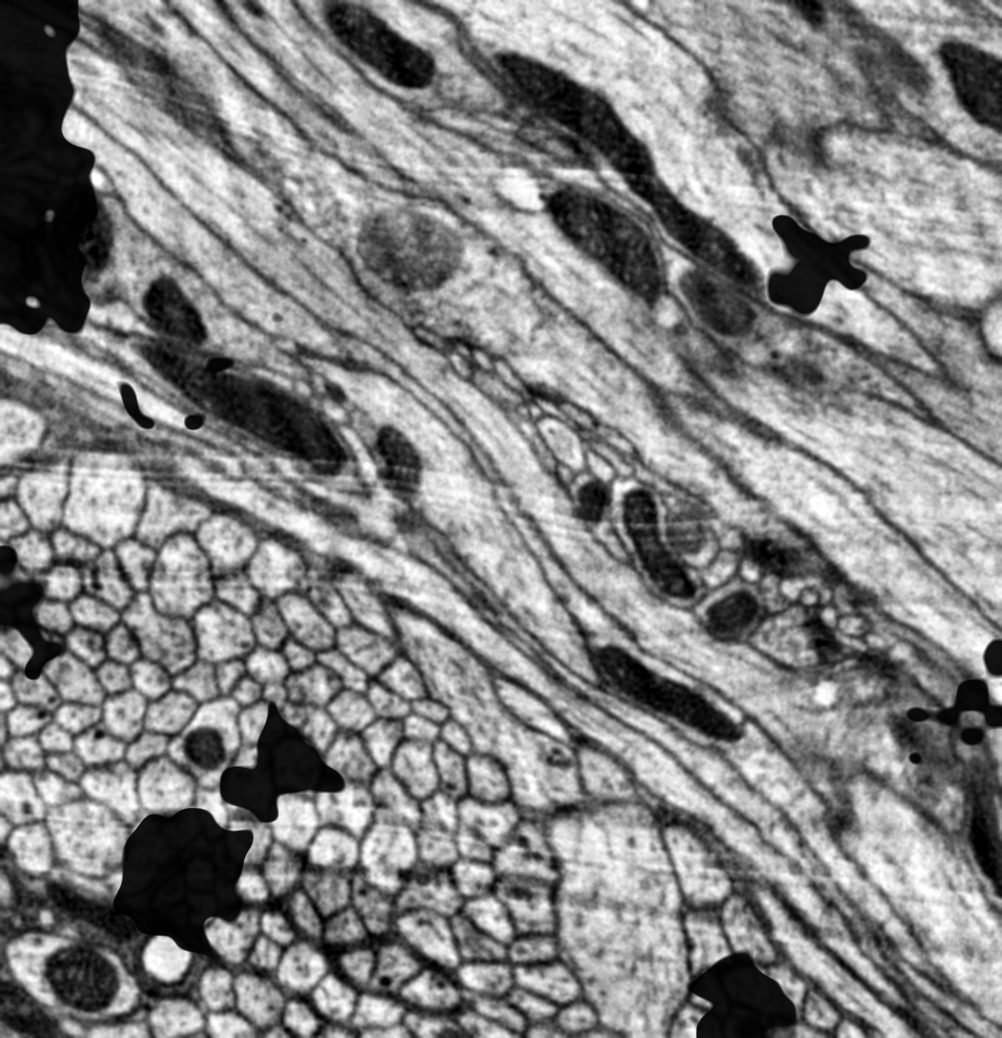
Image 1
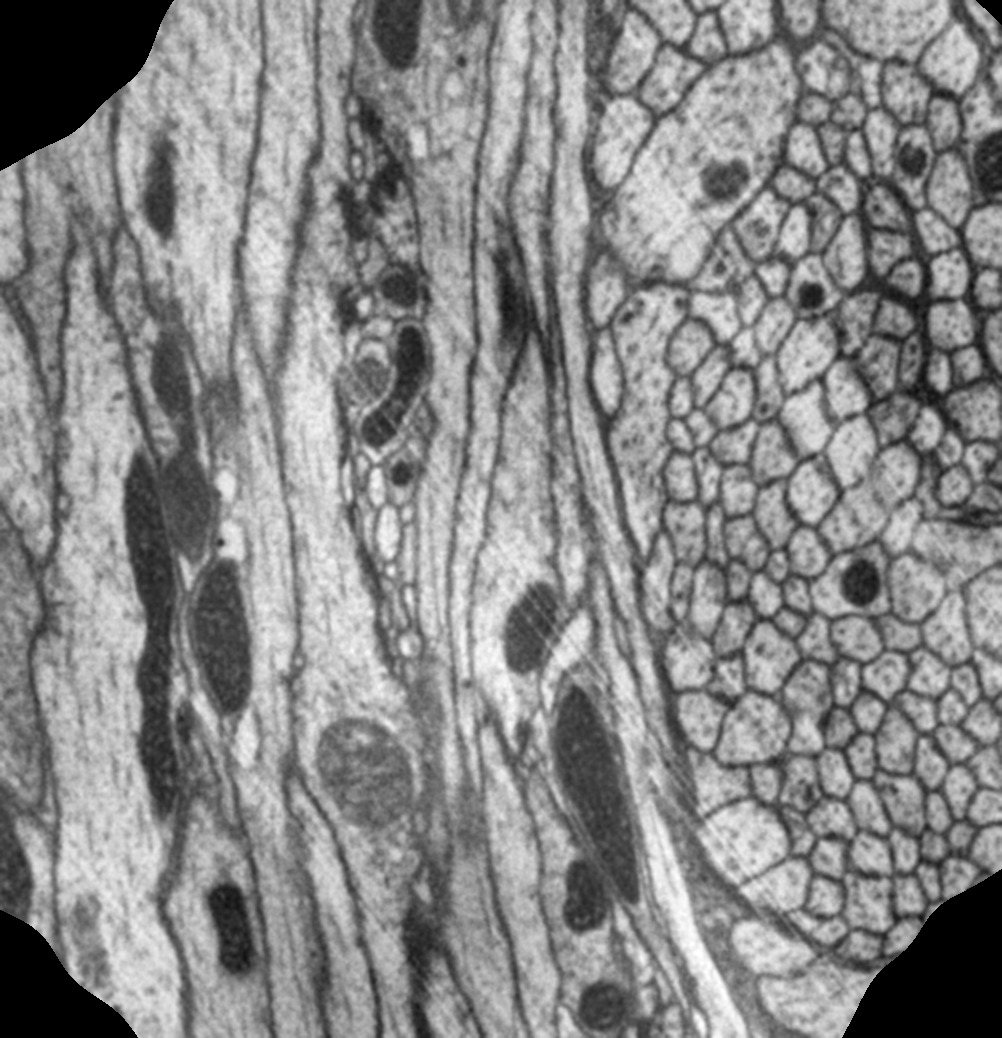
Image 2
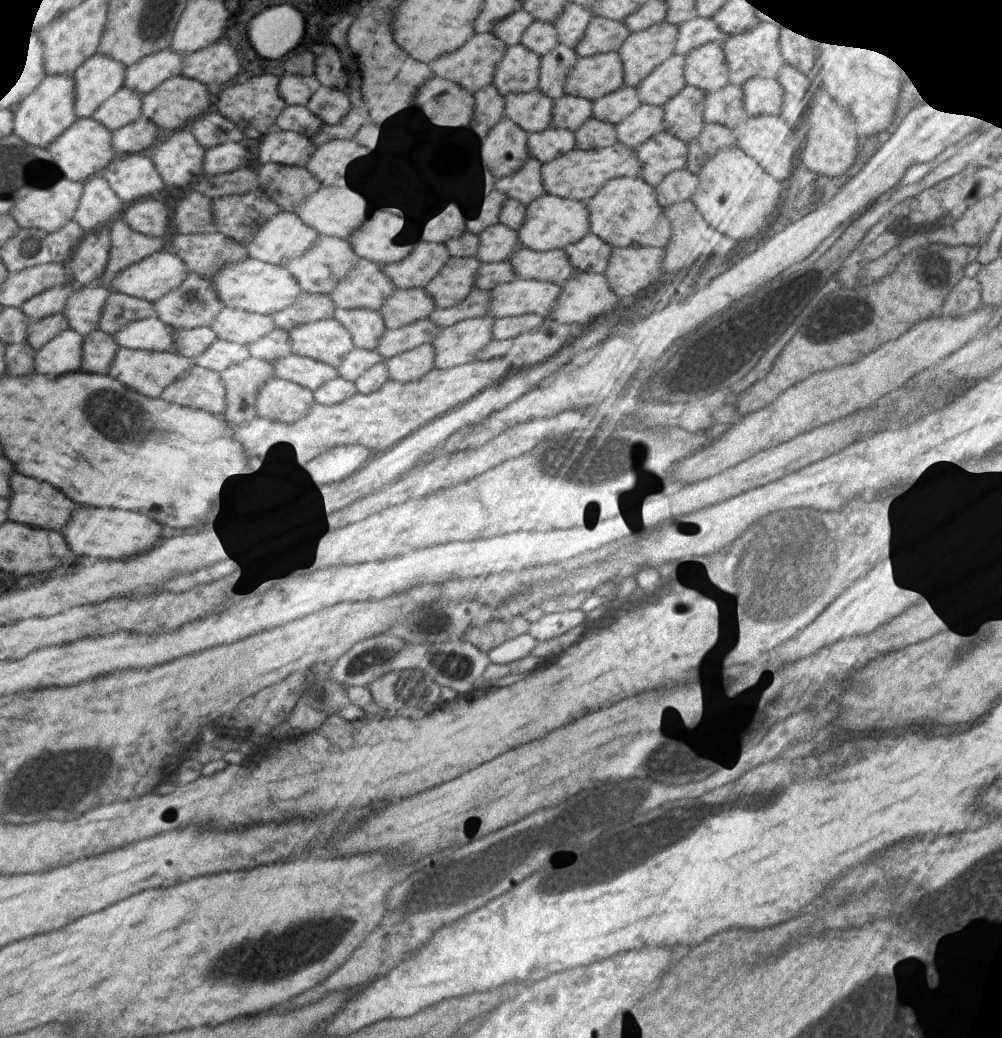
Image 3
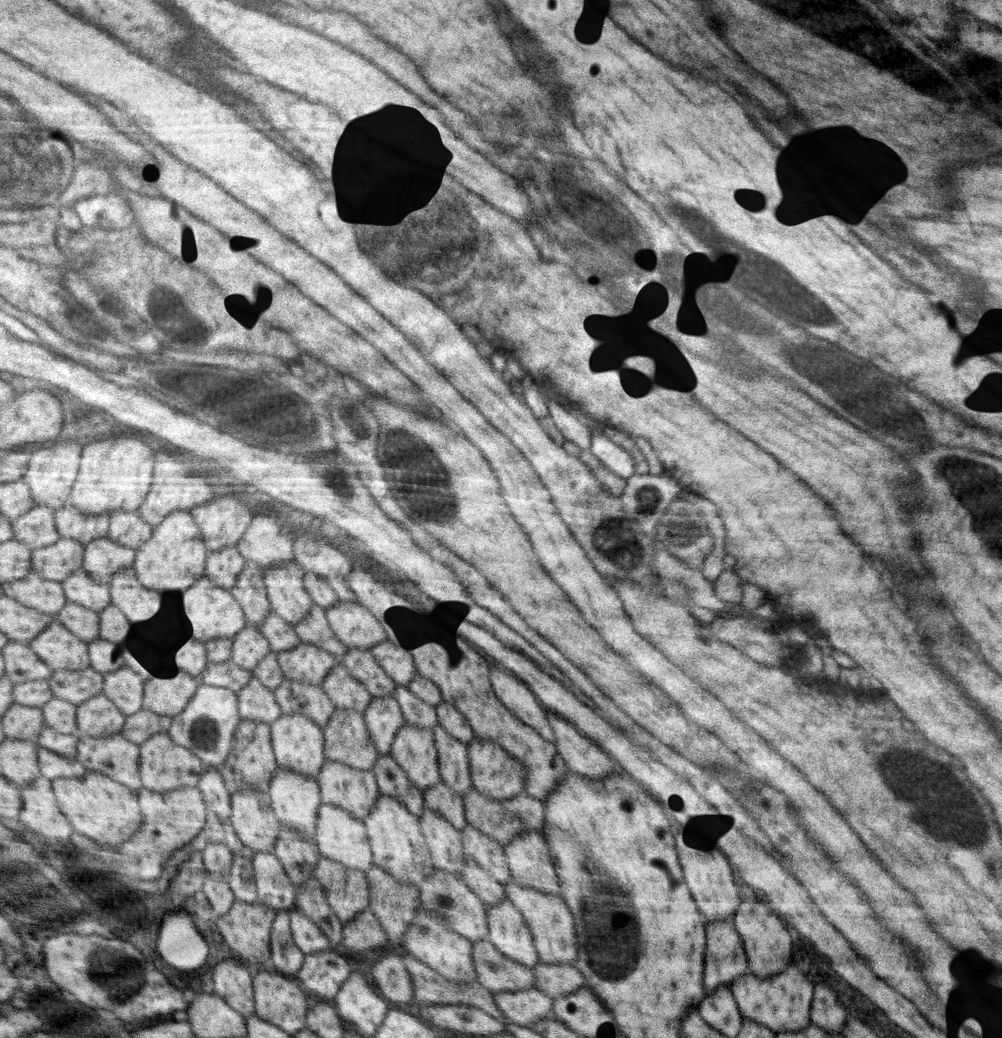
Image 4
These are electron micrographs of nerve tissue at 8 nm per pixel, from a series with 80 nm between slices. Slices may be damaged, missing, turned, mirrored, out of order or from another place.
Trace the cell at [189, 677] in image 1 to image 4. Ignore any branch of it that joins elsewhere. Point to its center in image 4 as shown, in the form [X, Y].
[192, 656]

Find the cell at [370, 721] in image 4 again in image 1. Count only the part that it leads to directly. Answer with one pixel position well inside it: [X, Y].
[383, 735]

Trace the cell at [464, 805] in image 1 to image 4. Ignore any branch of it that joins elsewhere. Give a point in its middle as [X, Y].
[496, 819]

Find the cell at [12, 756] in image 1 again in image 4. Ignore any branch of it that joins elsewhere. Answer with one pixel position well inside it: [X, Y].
[25, 723]

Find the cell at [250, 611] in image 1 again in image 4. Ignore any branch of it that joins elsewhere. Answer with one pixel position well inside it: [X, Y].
[225, 565]

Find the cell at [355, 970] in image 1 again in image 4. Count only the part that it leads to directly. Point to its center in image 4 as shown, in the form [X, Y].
[393, 979]

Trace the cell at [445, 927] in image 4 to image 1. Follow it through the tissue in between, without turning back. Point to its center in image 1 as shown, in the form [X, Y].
[424, 928]

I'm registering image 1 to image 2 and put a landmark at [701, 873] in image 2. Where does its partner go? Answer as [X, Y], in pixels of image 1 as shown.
[109, 430]

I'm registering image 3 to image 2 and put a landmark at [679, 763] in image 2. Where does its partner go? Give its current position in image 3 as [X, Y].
[675, 273]

